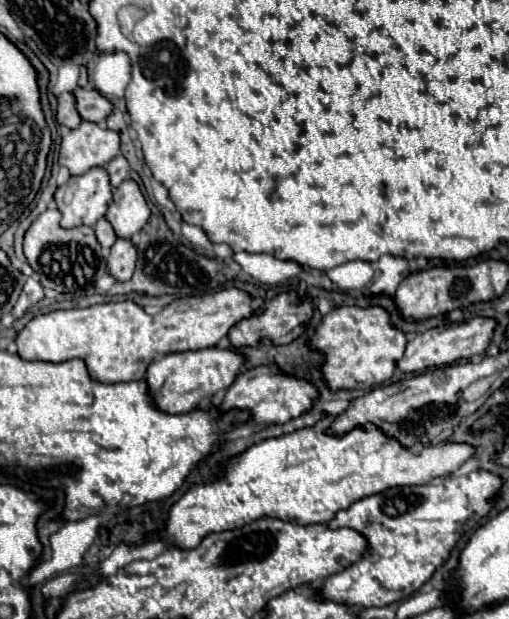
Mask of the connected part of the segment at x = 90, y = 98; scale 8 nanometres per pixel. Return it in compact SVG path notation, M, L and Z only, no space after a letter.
M76 89L74 95L82 119L98 125L106 123L106 119L112 113L112 103L104 95L100 95L96 89Z

